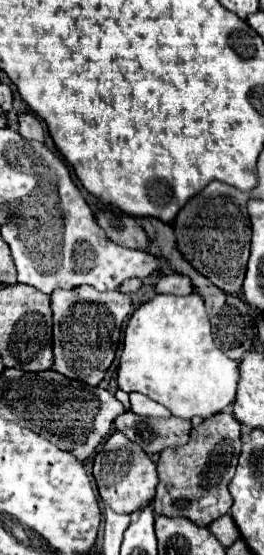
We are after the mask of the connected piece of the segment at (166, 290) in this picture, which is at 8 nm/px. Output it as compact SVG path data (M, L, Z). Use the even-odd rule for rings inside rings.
M168 274L162 276L156 284L156 294L176 294L176 296L188 296L192 294L192 284L190 278L180 276L180 274Z

